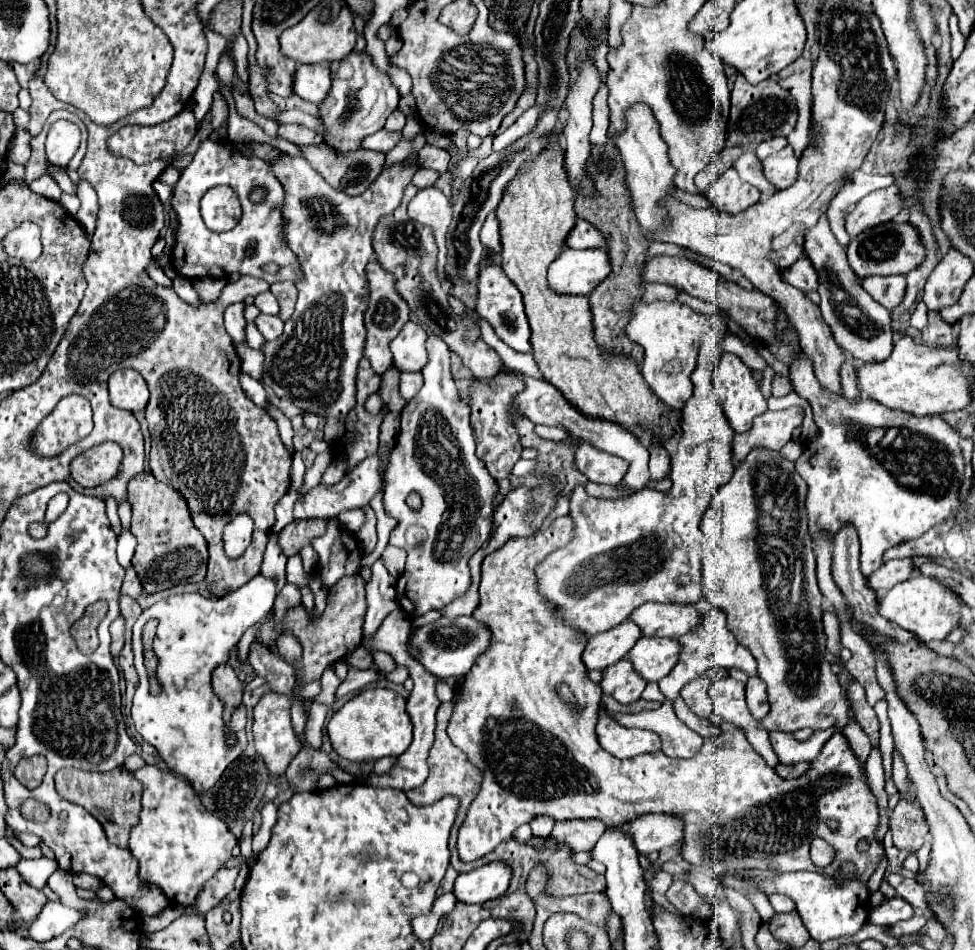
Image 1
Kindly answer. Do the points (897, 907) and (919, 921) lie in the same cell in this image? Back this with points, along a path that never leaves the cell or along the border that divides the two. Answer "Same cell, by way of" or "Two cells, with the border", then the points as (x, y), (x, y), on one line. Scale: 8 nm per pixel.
Two cells, with the border (892, 927), (895, 924), (898, 924), (899, 922), (904, 922), (905, 920), (913, 918), (913, 916)

